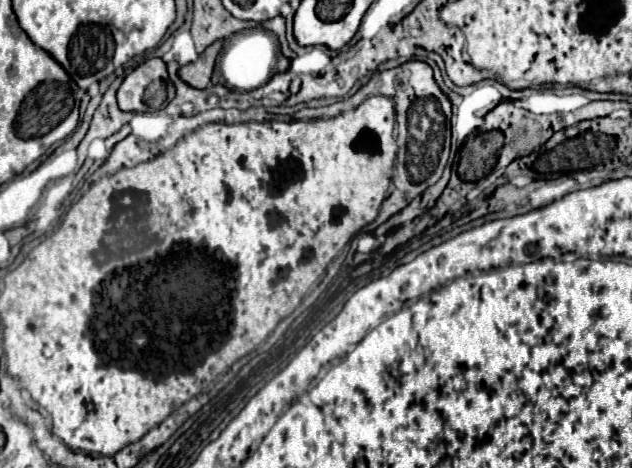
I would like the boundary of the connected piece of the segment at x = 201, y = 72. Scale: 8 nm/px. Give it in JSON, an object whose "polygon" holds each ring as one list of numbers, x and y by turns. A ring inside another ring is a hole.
{"polygon":[[223,40,213,42,195,62,181,66,179,68,179,76,187,84,191,84,193,88,207,88,207,86,211,86,213,66,215,66,215,60,217,60,217,56,221,52,221,46,223,46]]}

